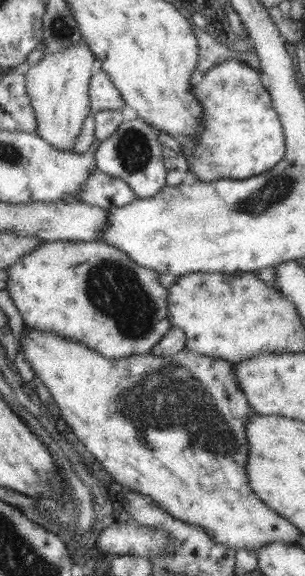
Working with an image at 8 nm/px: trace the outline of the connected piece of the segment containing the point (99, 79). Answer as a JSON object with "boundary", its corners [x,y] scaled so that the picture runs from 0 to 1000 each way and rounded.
{"boundary":[[[328,120],[302,128],[292,144],[298,193],[393,191],[410,182],[410,172],[367,144],[361,132]]]}

